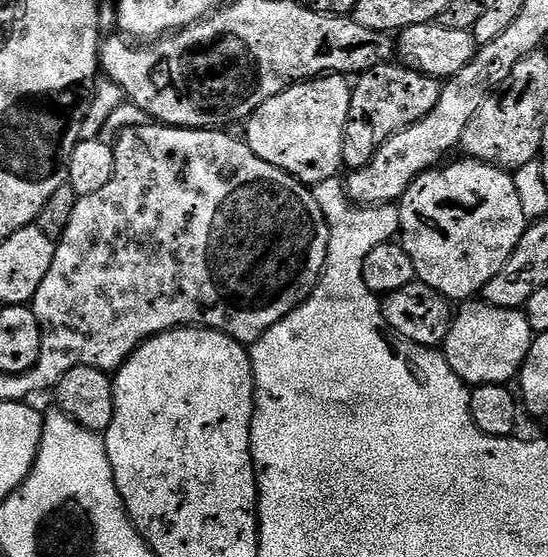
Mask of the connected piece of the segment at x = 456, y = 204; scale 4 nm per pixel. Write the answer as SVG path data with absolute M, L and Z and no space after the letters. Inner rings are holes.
M459 157L456 163L450 163L439 165L423 175L419 175L417 181L413 181L413 185L409 185L409 189L403 194L402 199L397 204L399 209L398 238L402 242L405 253L409 253L409 257L413 260L413 269L415 270L415 277L418 282L437 289L437 293L444 295L448 301L456 301L455 299L467 301L472 297L478 296L485 284L493 281L493 277L497 277L497 273L501 273L505 261L509 261L509 257L517 249L521 237L527 232L529 220L525 209L521 209L521 197L517 197L517 185L515 184L515 177L512 172L502 171L500 167L495 167L491 163L481 163L478 159L470 157Z

